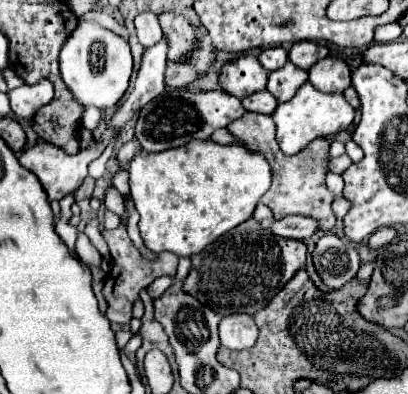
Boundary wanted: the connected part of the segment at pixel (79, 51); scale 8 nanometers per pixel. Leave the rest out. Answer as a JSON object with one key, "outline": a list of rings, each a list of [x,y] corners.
{"outline":[[[82,17],[78,19],[76,29],[70,33],[68,41],[62,47],[60,71],[64,83],[74,93],[80,105],[94,105],[98,109],[114,107],[128,89],[132,73],[130,45],[106,27]]]}

